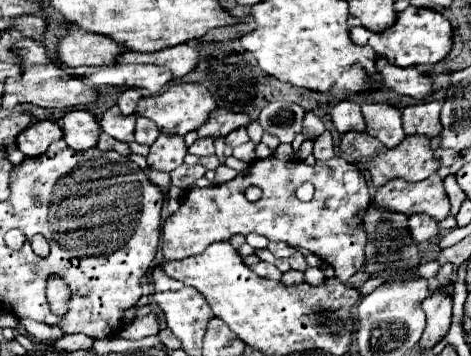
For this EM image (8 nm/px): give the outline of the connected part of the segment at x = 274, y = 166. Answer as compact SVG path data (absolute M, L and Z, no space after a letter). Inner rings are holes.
M274 156L264 158L264 160L258 158L248 166L244 174L238 174L234 180L226 184L214 184L210 188L198 188L198 186L190 188L178 212L168 216L162 226L162 254L166 260L182 260L182 258L204 252L206 246L210 246L212 242L228 240L234 234L246 236L250 232L256 232L256 234L266 236L272 242L286 242L292 248L310 250L312 254L316 254L318 258L322 258L334 268L340 282L346 282L352 274L356 274L362 268L362 262L364 262L366 234L362 228L362 214L366 212L368 204L370 204L368 184L362 172L354 164L346 162L344 158L334 156L324 162L318 160L314 166L306 166L304 162L298 162L298 160L282 162L282 160L276 160ZM304 182L312 182L316 186L314 200L310 202L300 202L294 194L296 188ZM248 186L258 186L264 192L258 202L248 202L244 198L244 190Z

